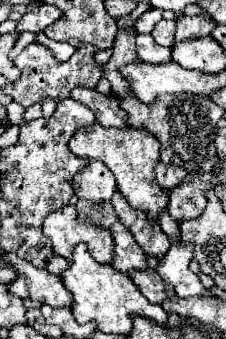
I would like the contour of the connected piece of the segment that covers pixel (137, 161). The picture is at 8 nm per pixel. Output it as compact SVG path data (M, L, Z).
M95 124L87 130L79 130L69 140L69 150L87 160L101 160L115 176L119 192L129 200L129 204L145 212L149 222L159 222L159 214L167 208L167 194L159 184L155 184L155 162L159 162L159 140L145 130L117 130L117 128L103 128Z

